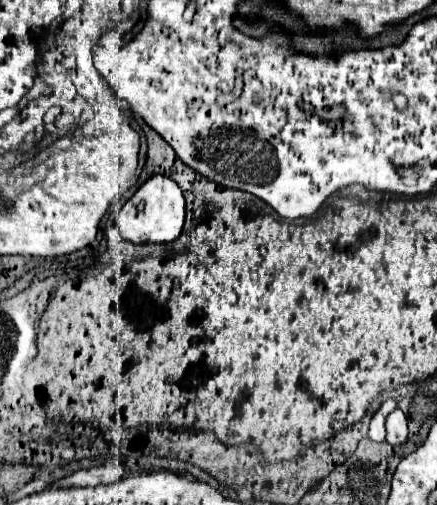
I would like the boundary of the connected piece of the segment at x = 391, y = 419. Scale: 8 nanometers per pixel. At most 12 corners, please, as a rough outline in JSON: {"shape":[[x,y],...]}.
{"shape":[[400,408],[386,416],[386,442],[400,446],[408,438]]}

